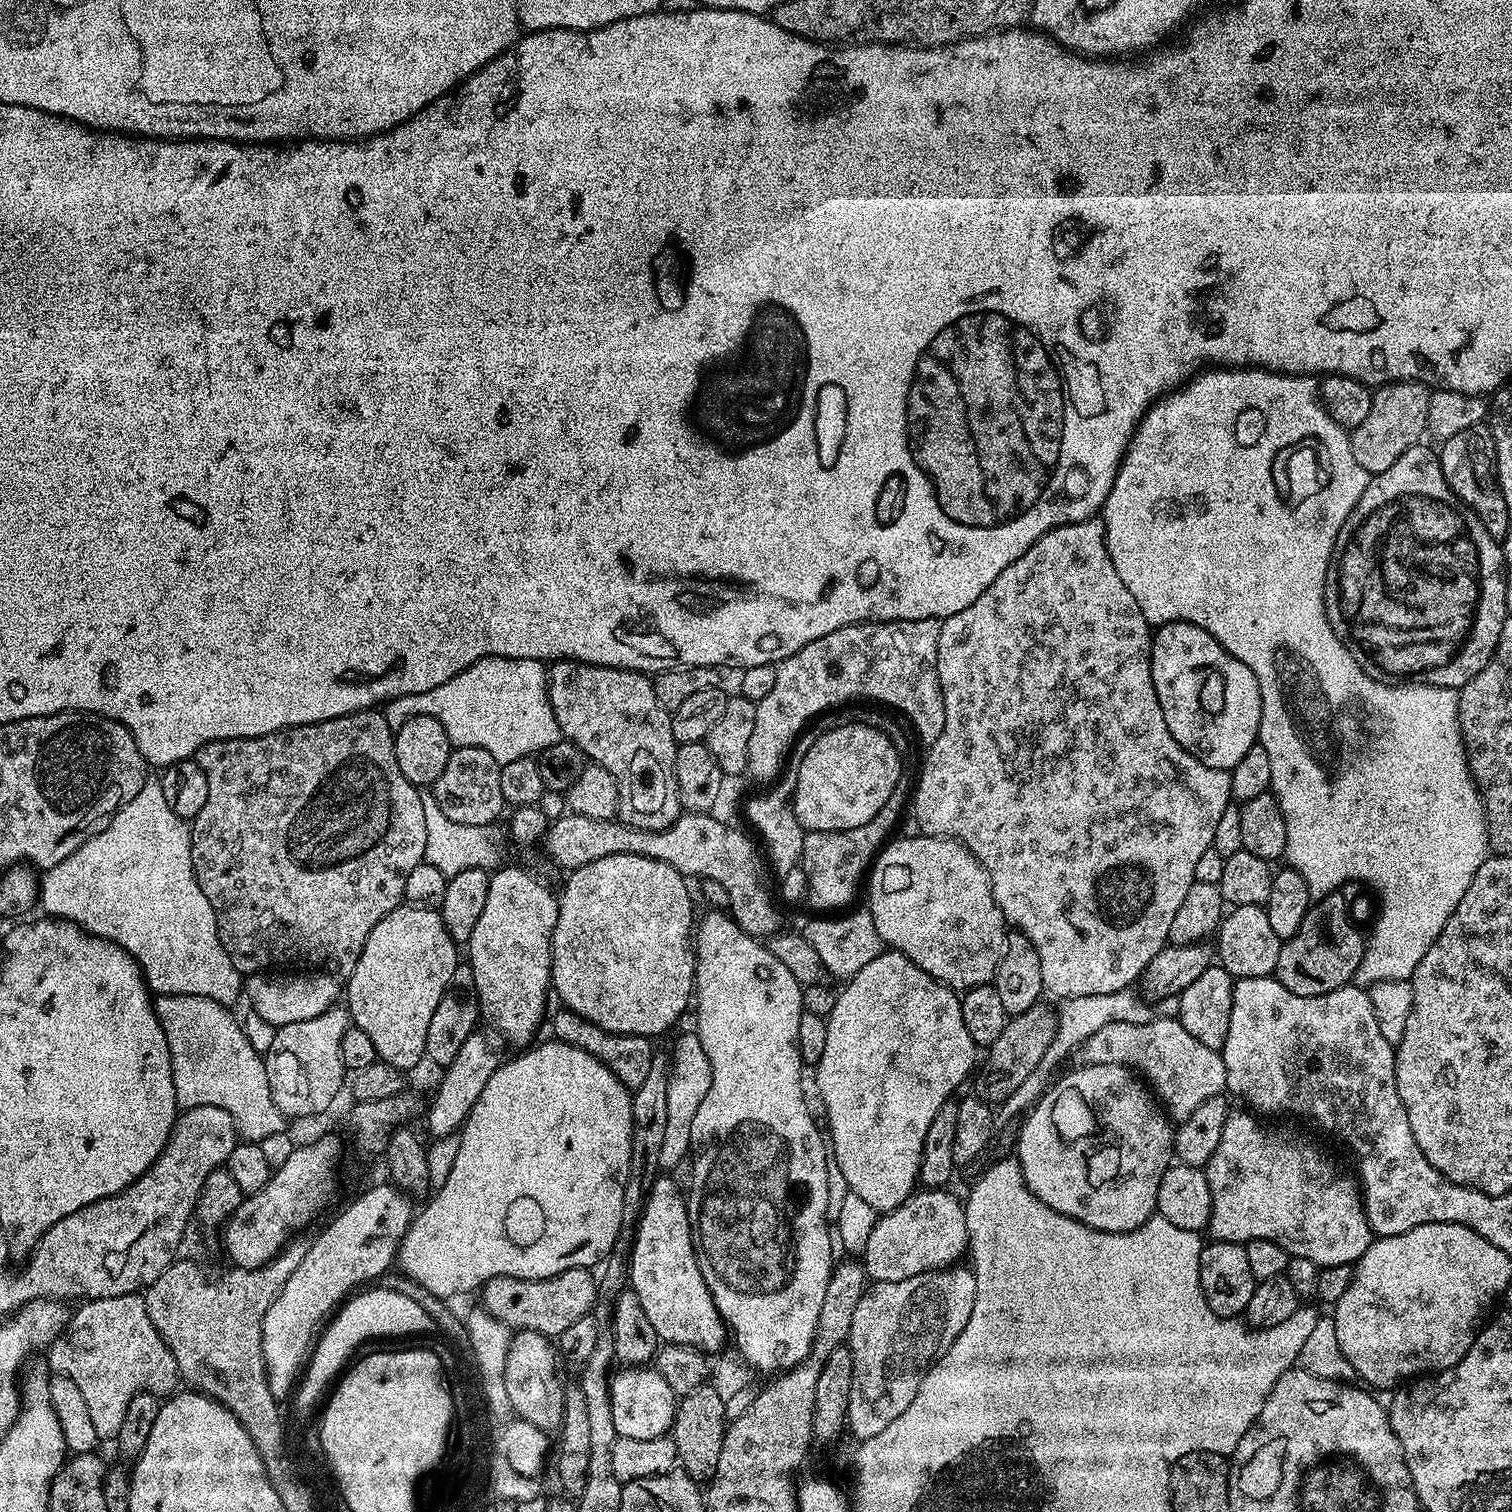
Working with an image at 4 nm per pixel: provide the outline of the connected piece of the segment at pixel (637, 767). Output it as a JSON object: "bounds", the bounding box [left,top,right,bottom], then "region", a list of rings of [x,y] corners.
{"bounds":[548,660,682,832],"region":[[[557,660],[548,668],[548,701],[554,710],[554,718],[560,727],[561,737],[568,740],[571,744],[578,745],[591,763],[602,766],[614,778],[614,782],[618,786],[618,794],[620,795],[618,798],[618,819],[638,830],[661,832],[670,827],[682,815],[682,805],[680,803],[680,795],[676,789],[676,776],[672,772],[678,747],[672,733],[672,717],[669,709],[664,708],[662,702],[658,702],[658,694],[654,694],[652,682],[653,677],[651,675],[635,672],[629,668],[607,668],[597,664],[587,664],[581,660]]]}

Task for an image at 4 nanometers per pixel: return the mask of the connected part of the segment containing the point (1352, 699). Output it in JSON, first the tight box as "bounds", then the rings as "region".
{"bounds":[1102,366,1490,990],"region":[[[1212,366],[1193,376],[1175,392],[1161,396],[1142,417],[1128,441],[1124,461],[1102,509],[1104,541],[1110,562],[1114,562],[1114,570],[1118,570],[1118,578],[1122,578],[1126,590],[1134,594],[1134,602],[1138,602],[1142,614],[1146,614],[1148,623],[1159,626],[1181,620],[1202,626],[1206,634],[1224,645],[1226,651],[1238,658],[1238,662],[1250,666],[1256,675],[1262,698],[1258,742],[1266,754],[1270,754],[1270,791],[1282,806],[1282,818],[1286,818],[1283,859],[1287,867],[1298,870],[1298,874],[1306,878],[1306,886],[1313,898],[1327,897],[1329,892],[1343,889],[1343,884],[1351,880],[1365,880],[1380,895],[1380,917],[1372,933],[1367,933],[1362,962],[1356,971],[1355,983],[1365,990],[1378,982],[1412,979],[1418,962],[1422,962],[1426,950],[1434,946],[1450,914],[1454,914],[1458,902],[1462,902],[1462,894],[1470,890],[1474,874],[1478,874],[1482,862],[1490,855],[1484,799],[1468,768],[1468,756],[1460,733],[1459,691],[1415,682],[1375,680],[1366,674],[1360,661],[1337,638],[1326,618],[1324,583],[1332,553],[1336,551],[1336,524],[1351,517],[1352,507],[1358,498],[1362,498],[1362,490],[1366,490],[1369,481],[1370,473],[1362,470],[1354,458],[1349,429],[1341,426],[1322,406],[1322,384],[1316,376],[1290,376],[1287,372],[1270,372],[1263,368]]]}

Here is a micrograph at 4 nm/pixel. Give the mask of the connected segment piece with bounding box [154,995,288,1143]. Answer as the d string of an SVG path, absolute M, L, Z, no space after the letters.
M200 995L159 996L155 999L154 1007L170 1046L175 1100L181 1111L196 1109L198 1106L218 1106L219 1109L225 1109L234 1118L239 1137L249 1143L261 1143L270 1134L287 1131L287 1117L281 1114L270 1098L263 1055L250 1044L241 1021L232 1016L231 1009Z

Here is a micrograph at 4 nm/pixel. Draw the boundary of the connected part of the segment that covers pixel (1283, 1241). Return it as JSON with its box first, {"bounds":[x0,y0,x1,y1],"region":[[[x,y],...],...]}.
{"bounds":[1204,1111,1374,1269],"region":[[[1233,1111],[1226,1118],[1226,1126],[1222,1126],[1222,1142],[1218,1142],[1218,1150],[1204,1165],[1204,1177],[1212,1191],[1212,1213],[1208,1219],[1207,1235],[1212,1240],[1221,1240],[1222,1242],[1234,1242],[1235,1244],[1245,1245],[1249,1240],[1266,1238],[1270,1242],[1278,1242],[1288,1252],[1289,1257],[1297,1256],[1298,1258],[1310,1258],[1321,1269],[1329,1268],[1335,1264],[1355,1265],[1356,1261],[1366,1254],[1366,1250],[1373,1242],[1374,1233],[1372,1227],[1368,1225],[1368,1219],[1364,1213],[1364,1197],[1362,1189],[1355,1179],[1352,1180],[1344,1172],[1339,1172],[1318,1149],[1312,1144],[1307,1144],[1304,1140],[1287,1140],[1280,1132],[1271,1132],[1268,1128],[1263,1128],[1259,1124],[1257,1117],[1251,1111],[1244,1112]]]}

